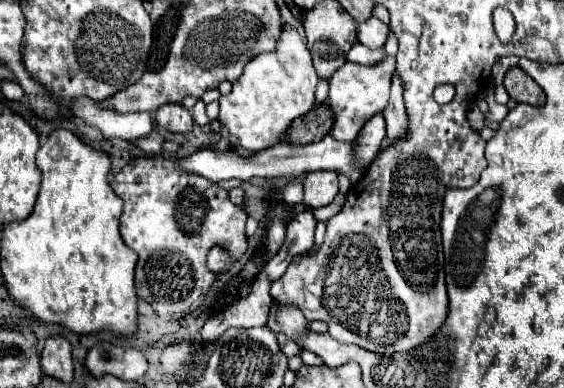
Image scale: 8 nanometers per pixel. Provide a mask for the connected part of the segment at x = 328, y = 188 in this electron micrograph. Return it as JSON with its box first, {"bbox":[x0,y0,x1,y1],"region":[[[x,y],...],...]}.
{"bbox":[303,172,339,208],"region":[[[311,172],[305,178],[305,200],[303,204],[311,208],[327,206],[339,194],[339,182],[335,172]]]}

